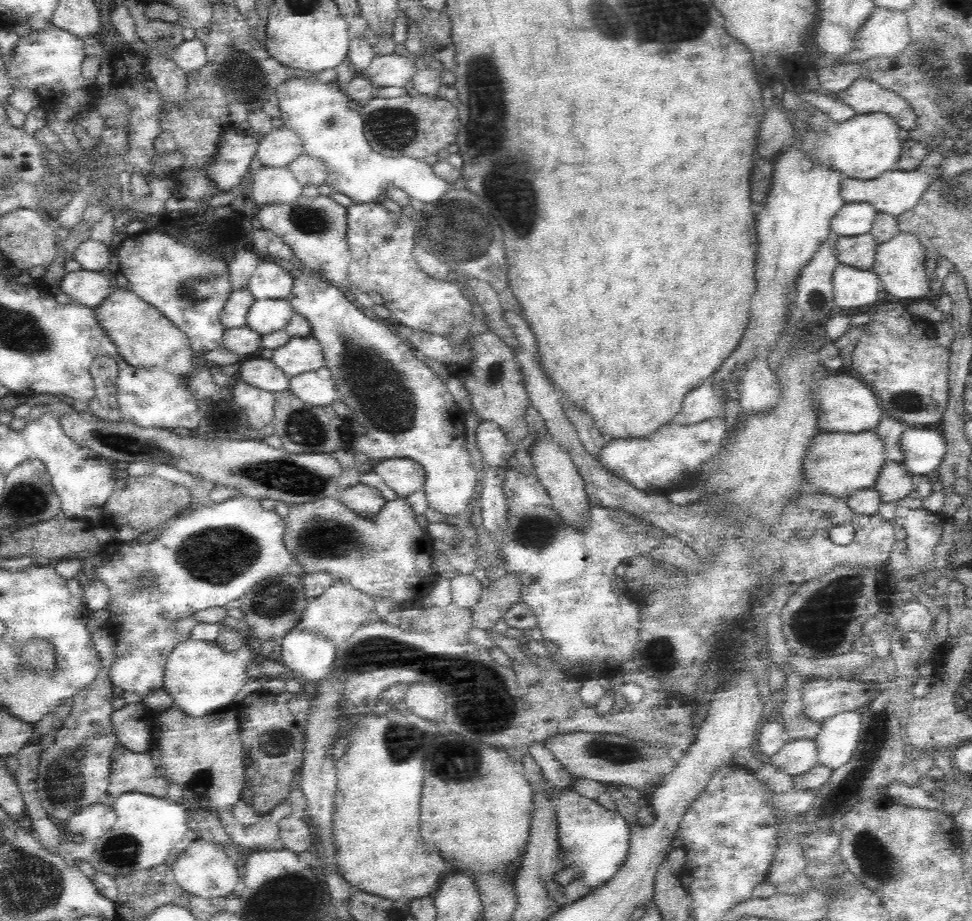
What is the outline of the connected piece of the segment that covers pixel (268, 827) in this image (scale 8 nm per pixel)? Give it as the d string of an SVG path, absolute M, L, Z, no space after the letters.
M286 800L281 805L275 806L266 816L262 816L251 824L244 827L241 822L235 819L231 810L218 813L222 826L230 835L232 842L239 848L256 848L266 851L279 846L279 822L285 816L291 814L292 804Z

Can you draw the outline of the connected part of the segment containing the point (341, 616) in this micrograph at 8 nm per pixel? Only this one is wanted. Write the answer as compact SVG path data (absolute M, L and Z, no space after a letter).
M335 580L321 596L307 600L299 626L316 631L316 635L322 635L334 641L337 646L348 640L359 626L369 622L370 613L374 610L374 597L357 590L351 584Z

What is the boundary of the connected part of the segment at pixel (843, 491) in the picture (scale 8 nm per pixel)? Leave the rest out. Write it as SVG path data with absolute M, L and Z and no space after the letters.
M874 430L857 433L819 431L806 447L808 447L808 451L805 453L803 461L805 485L810 484L820 494L835 498L846 499L858 490L873 488L884 467L884 462L887 460L884 443L880 441L880 437Z

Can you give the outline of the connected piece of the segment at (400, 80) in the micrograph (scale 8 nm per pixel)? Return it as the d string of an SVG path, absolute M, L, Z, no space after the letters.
M409 54L374 55L364 75L376 88L408 87L417 70L414 58Z

